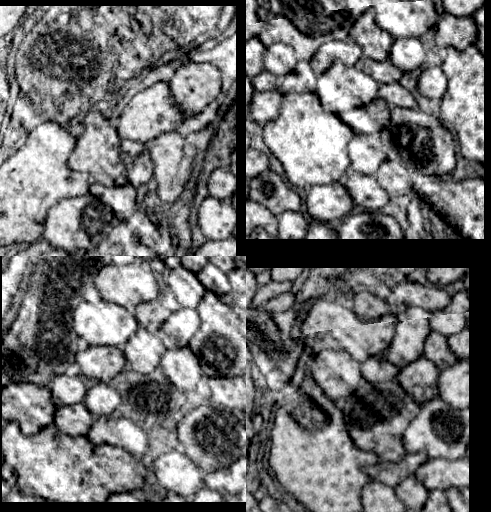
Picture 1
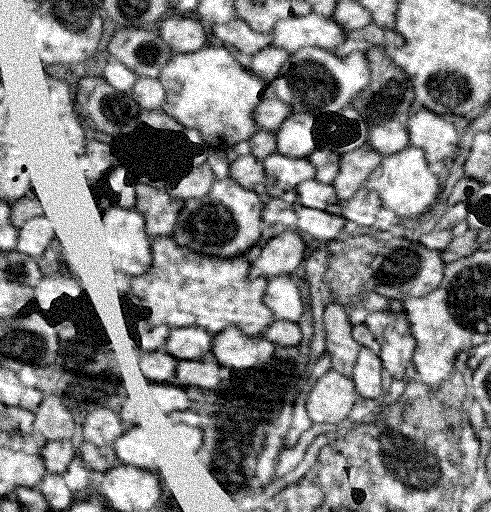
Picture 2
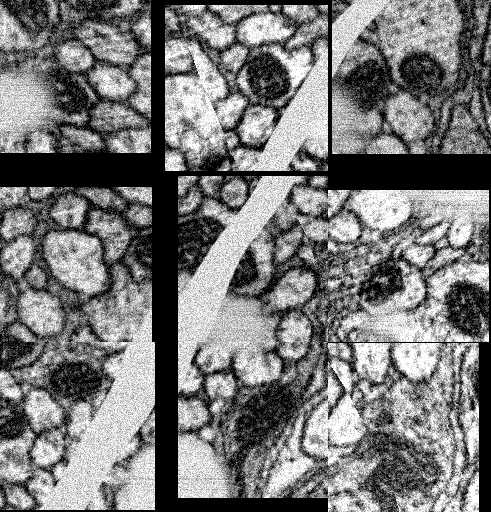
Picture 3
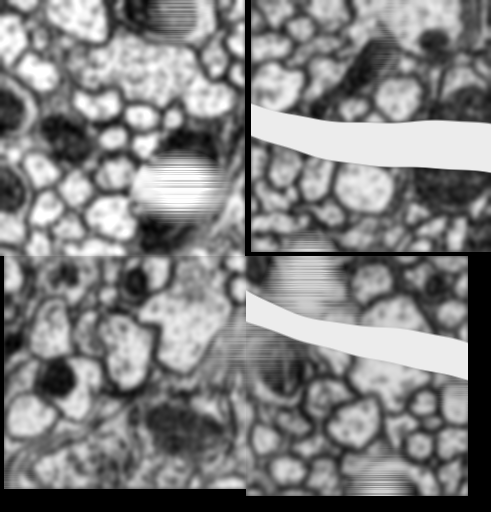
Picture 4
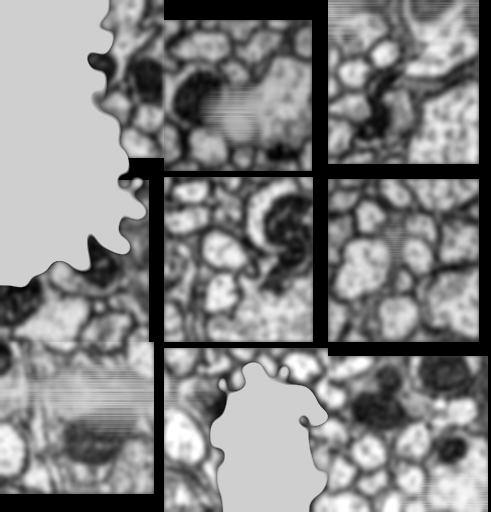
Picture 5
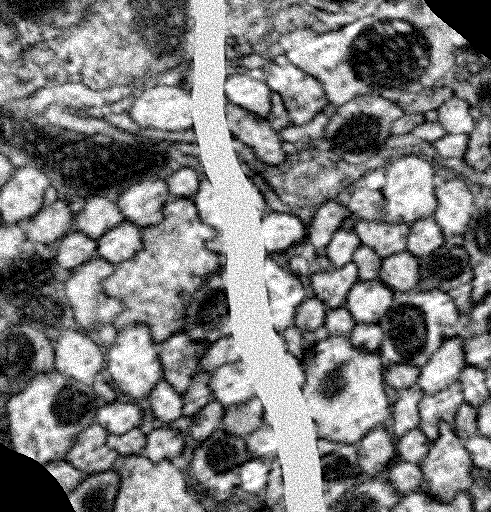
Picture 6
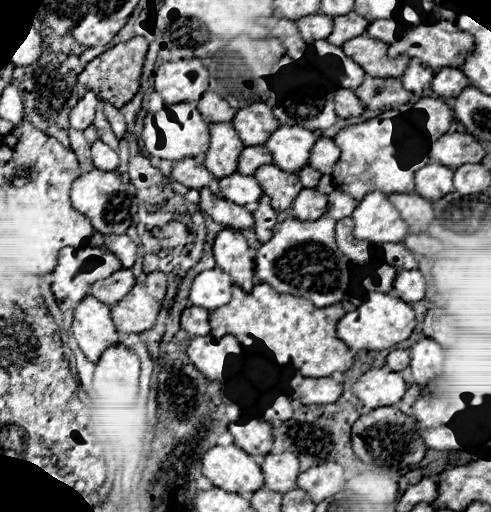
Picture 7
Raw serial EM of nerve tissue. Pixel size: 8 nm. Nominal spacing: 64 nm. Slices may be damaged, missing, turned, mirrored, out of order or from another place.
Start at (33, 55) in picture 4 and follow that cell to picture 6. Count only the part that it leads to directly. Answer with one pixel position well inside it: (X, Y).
(76, 354)

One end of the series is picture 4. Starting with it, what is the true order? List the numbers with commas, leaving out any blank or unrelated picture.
4, 1, 7, 3, 5, 2, 6

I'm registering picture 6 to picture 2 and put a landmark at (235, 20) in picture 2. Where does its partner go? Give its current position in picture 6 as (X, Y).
(414, 427)

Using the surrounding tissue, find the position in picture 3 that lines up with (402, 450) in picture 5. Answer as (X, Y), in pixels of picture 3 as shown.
(56, 423)

